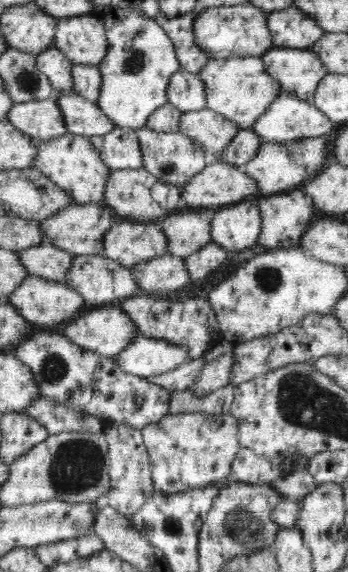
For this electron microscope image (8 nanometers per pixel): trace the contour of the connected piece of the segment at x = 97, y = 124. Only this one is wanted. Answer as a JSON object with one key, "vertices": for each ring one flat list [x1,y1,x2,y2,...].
{"vertices":[[77,93,57,95,57,102,63,112,67,131,75,135,92,138,107,135,116,128,97,102,89,101]]}

